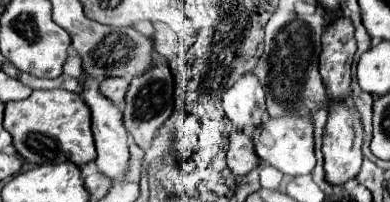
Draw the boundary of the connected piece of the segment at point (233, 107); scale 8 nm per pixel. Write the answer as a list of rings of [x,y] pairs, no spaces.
[[[250,71],[242,75],[228,91],[222,95],[222,109],[226,117],[242,129],[244,133],[250,133],[256,125],[262,123],[264,111],[264,87],[258,83],[258,77]]]

